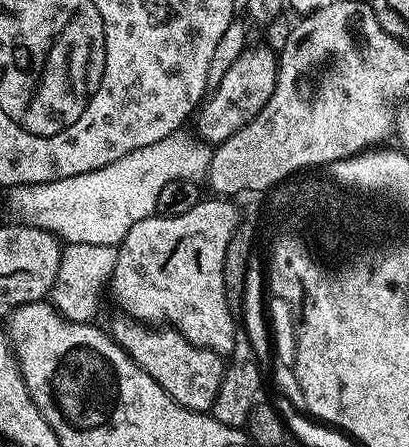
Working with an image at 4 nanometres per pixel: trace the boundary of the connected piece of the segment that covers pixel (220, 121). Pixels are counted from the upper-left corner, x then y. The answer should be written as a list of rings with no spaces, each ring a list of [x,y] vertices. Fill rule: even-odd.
[[[247,46],[240,57],[232,61],[232,66],[228,68],[228,73],[224,73],[221,81],[213,84],[208,98],[201,104],[193,120],[198,130],[197,138],[207,145],[217,145],[232,137],[232,133],[244,129],[244,125],[248,125],[248,121],[252,121],[252,117],[264,109],[268,97],[272,97],[277,76],[278,55],[266,47]]]

